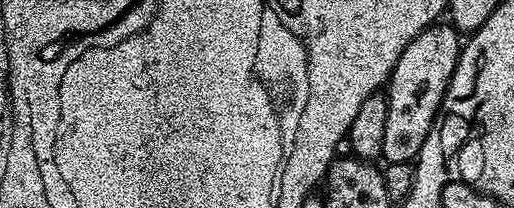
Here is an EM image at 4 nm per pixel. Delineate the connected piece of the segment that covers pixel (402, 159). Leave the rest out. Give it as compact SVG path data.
M440 21L426 27L397 57L397 65L385 84L389 117L385 117L383 159L387 163L411 163L419 158L421 145L429 137L429 129L439 116L439 107L447 92L449 81L457 69L461 35L450 22Z

